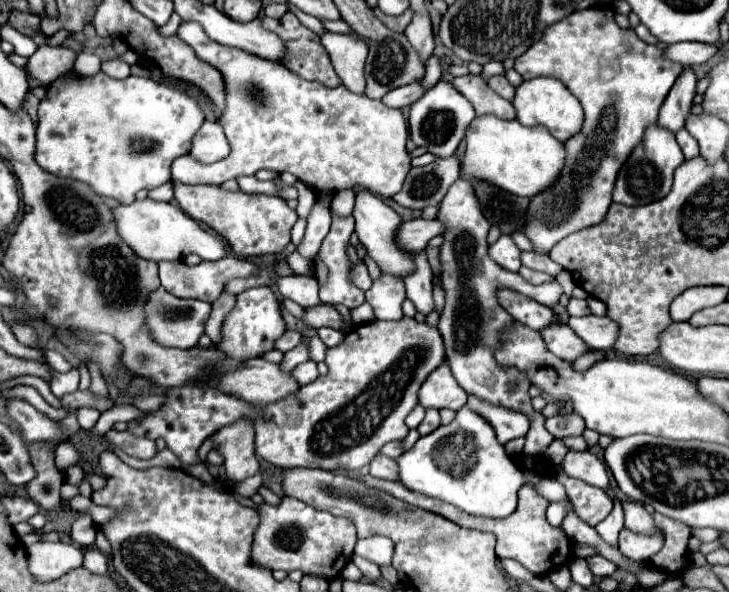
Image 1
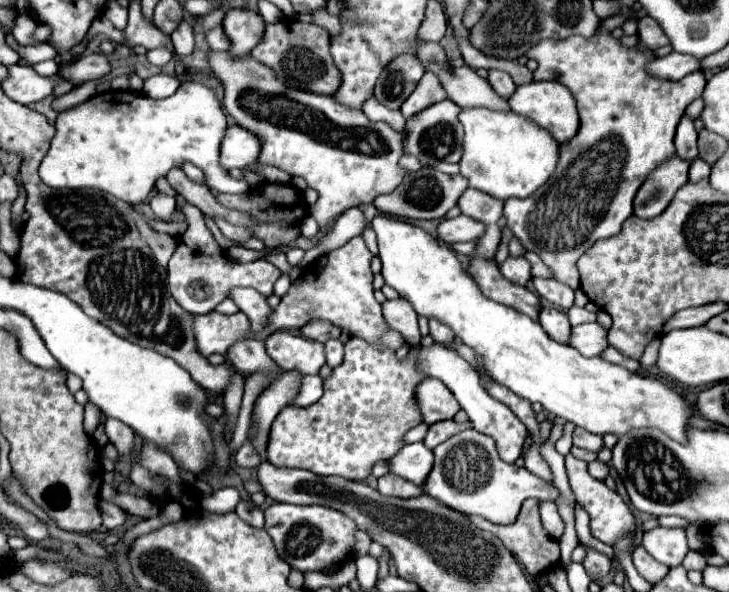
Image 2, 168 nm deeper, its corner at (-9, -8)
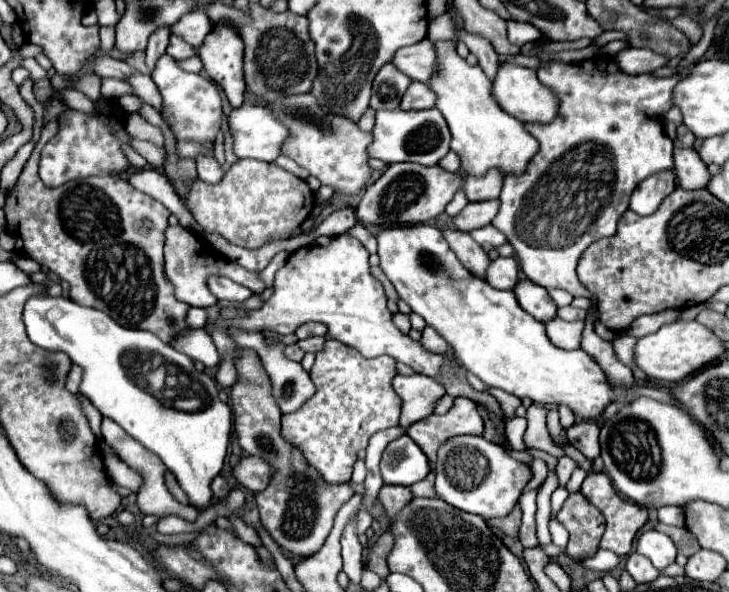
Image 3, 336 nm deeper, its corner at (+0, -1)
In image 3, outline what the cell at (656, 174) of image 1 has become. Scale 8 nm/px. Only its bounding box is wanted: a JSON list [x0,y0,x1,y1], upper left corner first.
[630,171,674,215]

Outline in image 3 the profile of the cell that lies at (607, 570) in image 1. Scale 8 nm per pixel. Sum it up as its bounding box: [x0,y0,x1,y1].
[556,493,604,561]

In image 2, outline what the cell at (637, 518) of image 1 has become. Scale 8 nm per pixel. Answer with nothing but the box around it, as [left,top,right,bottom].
[641,528,689,568]

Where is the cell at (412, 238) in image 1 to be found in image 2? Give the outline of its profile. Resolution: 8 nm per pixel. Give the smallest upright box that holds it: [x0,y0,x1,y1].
[439,214,485,244]

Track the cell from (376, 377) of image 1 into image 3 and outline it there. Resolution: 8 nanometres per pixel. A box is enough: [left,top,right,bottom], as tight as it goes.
[282,339,402,483]

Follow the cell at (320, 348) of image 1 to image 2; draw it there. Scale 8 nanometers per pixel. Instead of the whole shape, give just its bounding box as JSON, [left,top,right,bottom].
[265,332,325,374]

